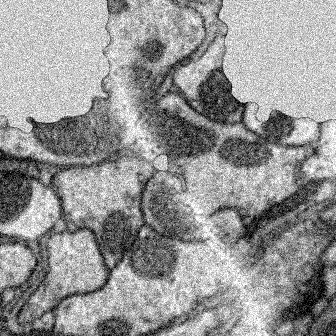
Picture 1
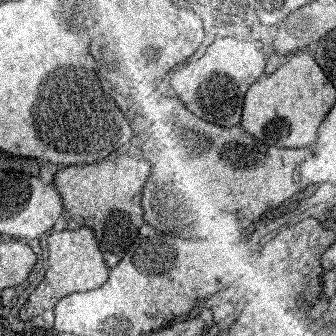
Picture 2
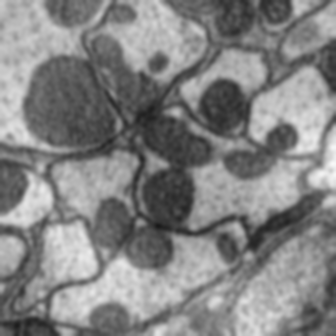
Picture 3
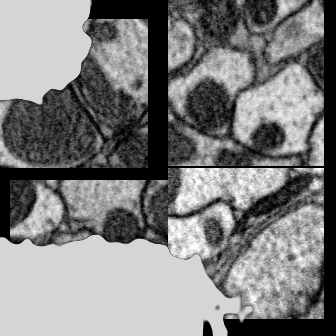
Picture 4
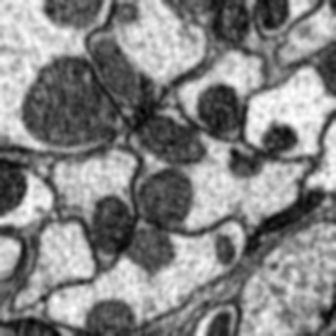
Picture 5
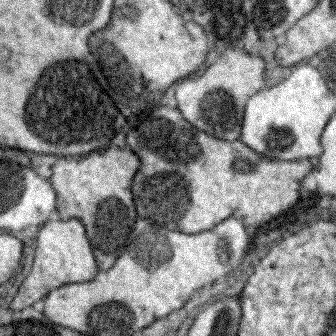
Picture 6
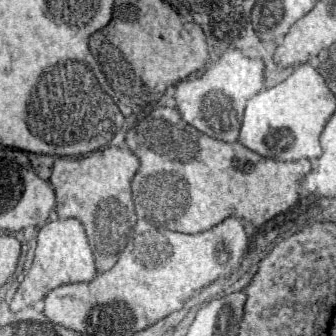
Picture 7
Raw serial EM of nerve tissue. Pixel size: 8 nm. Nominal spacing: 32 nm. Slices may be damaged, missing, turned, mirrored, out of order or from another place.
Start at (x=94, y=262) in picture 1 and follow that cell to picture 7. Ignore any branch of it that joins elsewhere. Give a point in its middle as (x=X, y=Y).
(x=63, y=257)

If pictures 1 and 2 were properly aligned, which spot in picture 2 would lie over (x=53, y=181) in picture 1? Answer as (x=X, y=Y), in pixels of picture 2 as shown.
(x=54, y=180)

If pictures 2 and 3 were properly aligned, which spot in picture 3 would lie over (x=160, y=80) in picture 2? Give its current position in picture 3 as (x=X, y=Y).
(x=169, y=86)

